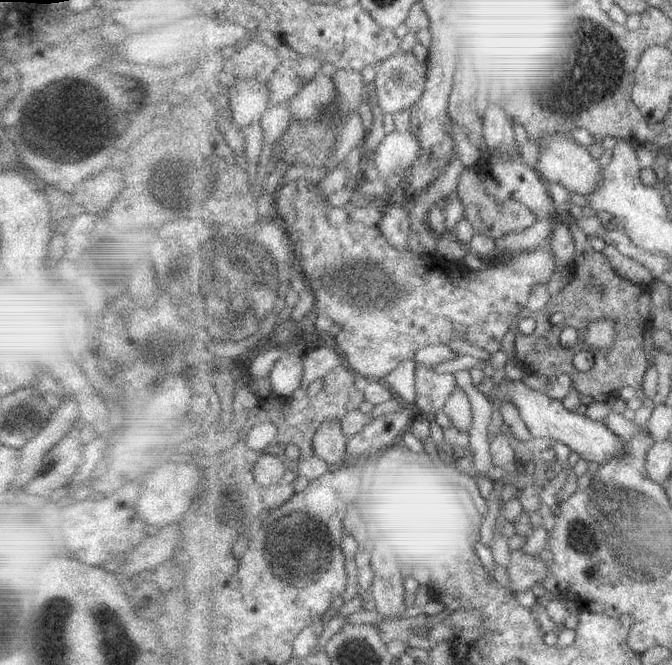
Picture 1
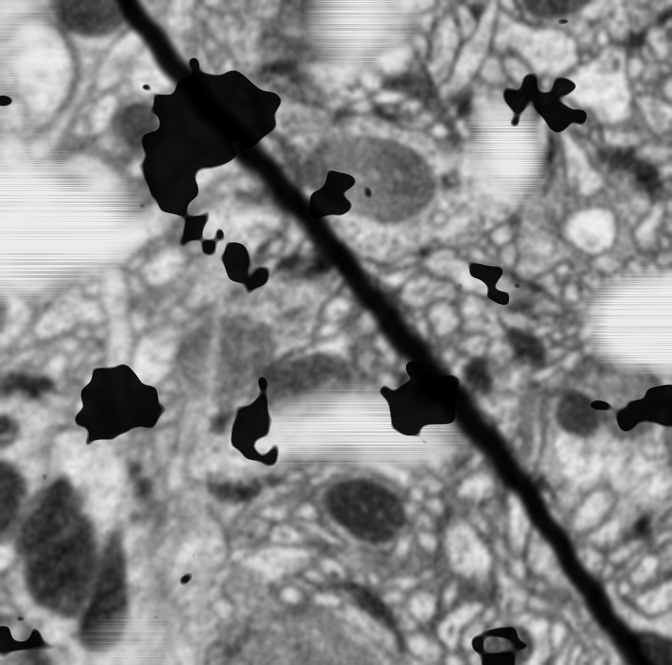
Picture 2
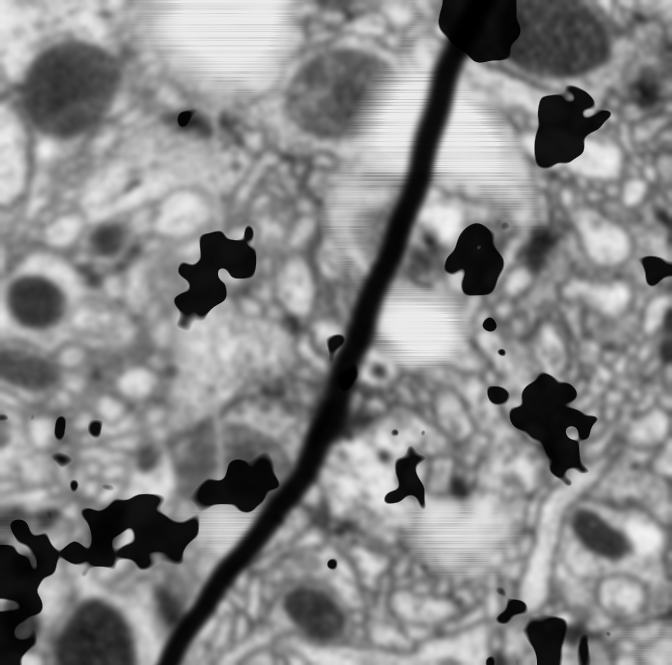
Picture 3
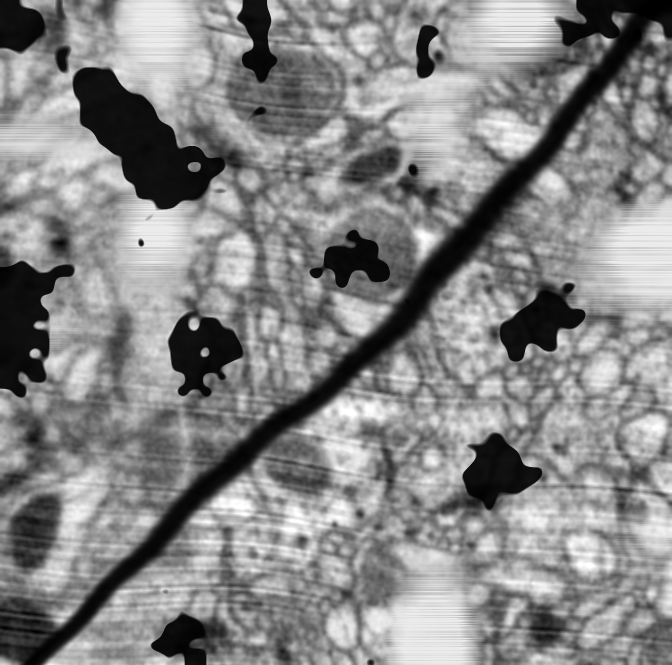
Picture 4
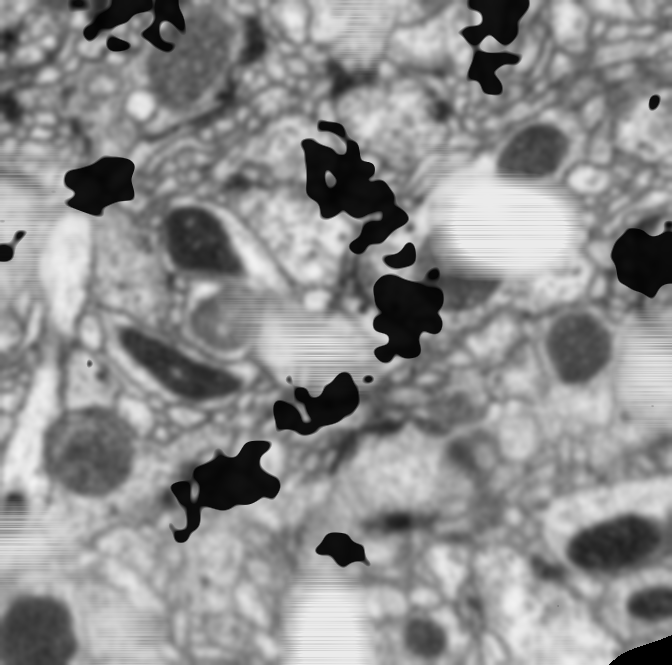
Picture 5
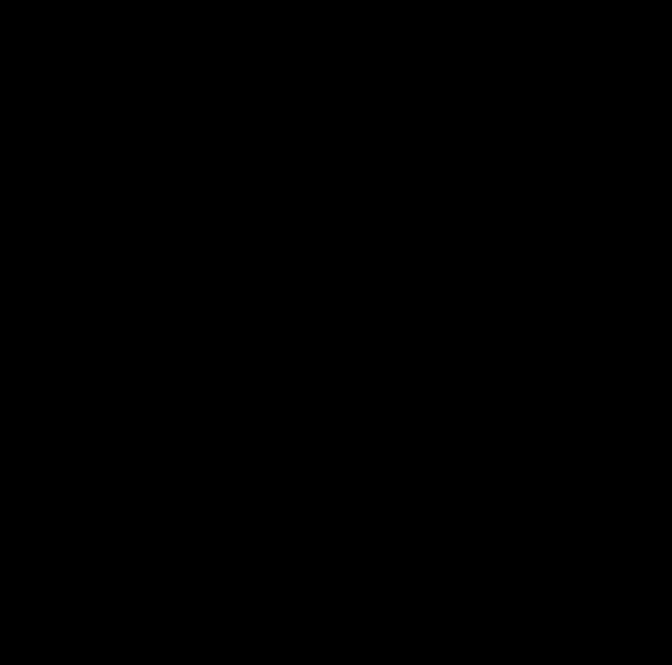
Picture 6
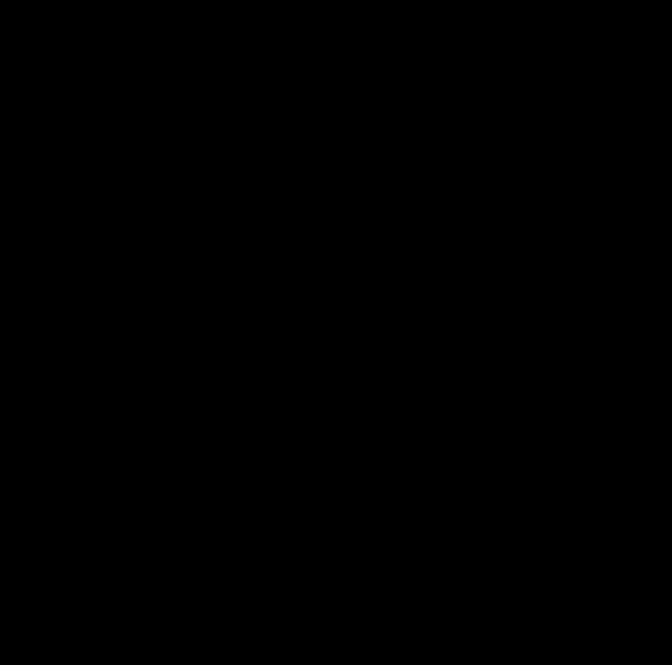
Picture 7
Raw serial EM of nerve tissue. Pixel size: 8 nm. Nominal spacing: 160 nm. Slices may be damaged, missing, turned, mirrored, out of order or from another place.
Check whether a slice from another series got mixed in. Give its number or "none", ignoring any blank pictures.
none

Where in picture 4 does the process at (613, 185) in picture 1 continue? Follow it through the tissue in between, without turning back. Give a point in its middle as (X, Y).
(505, 132)

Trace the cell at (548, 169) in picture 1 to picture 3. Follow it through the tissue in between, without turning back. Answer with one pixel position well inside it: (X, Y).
(469, 77)

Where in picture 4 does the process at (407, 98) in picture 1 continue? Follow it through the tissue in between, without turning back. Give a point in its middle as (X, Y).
(365, 35)

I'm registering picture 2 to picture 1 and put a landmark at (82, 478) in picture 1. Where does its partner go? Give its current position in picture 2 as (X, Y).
(92, 332)

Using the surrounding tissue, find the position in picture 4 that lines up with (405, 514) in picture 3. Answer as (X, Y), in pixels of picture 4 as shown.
(365, 467)

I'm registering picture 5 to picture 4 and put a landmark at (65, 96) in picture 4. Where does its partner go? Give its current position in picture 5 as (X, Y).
(197, 652)

